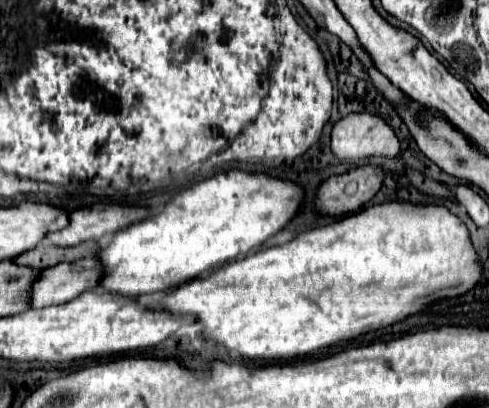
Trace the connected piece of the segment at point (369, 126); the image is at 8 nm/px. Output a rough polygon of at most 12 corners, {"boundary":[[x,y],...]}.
{"boundary":[[348,114],[332,128],[342,160],[398,156],[382,116]]}

